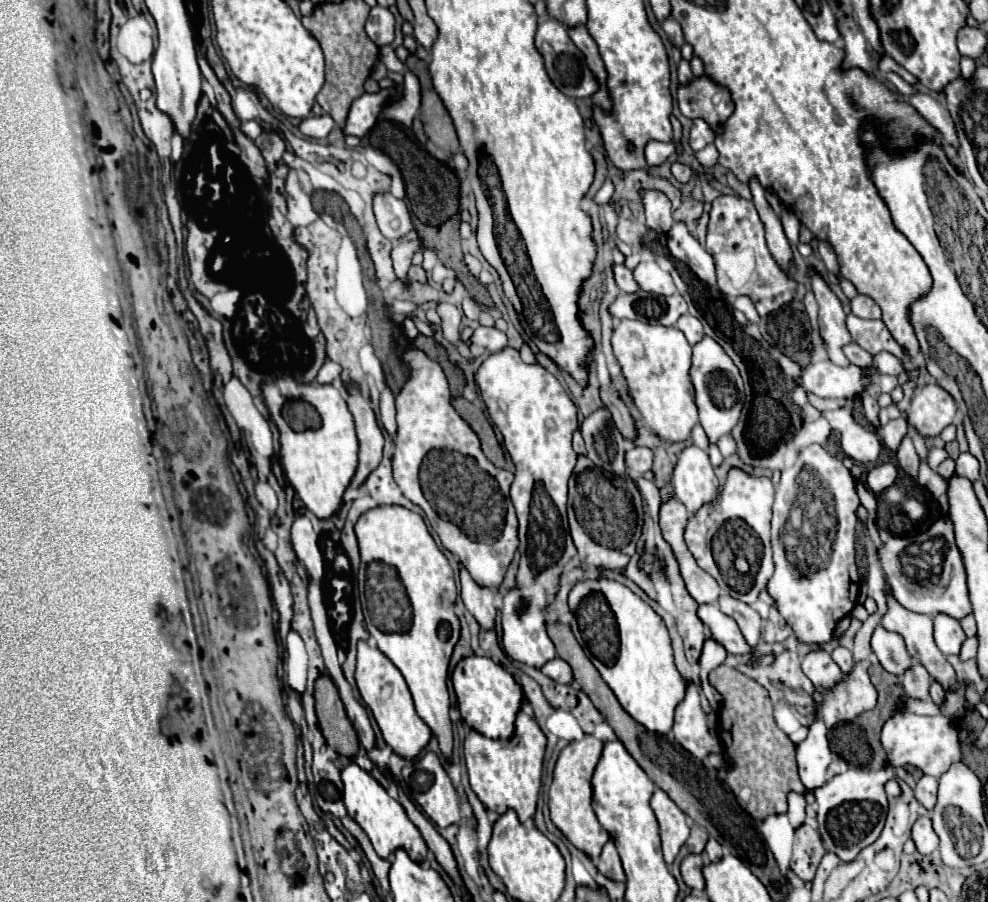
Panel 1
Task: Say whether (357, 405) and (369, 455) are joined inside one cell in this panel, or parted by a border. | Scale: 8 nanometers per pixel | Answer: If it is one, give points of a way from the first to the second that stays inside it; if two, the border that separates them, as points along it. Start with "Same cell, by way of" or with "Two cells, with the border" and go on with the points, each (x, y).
Same cell, by way of (362, 430)

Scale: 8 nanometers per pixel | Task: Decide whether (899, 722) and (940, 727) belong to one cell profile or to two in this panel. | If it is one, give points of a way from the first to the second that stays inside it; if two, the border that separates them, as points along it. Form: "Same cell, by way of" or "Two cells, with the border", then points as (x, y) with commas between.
Same cell, by way of (900, 722), (923, 729)

